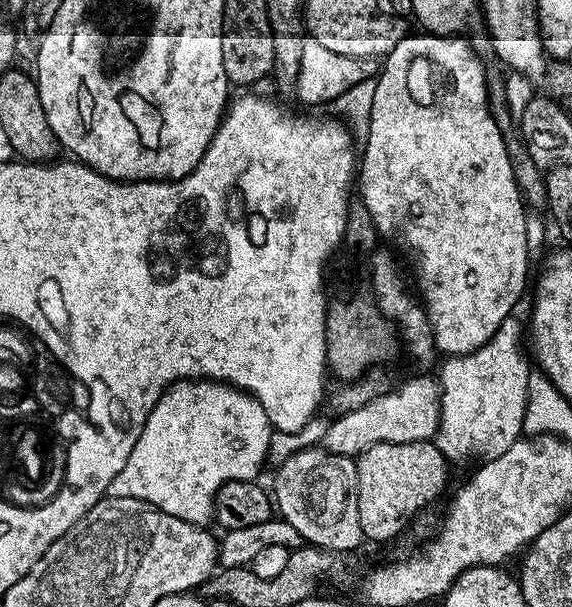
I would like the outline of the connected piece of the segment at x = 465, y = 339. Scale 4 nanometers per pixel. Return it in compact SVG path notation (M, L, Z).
M410 33L403 40L399 40L399 44L395 44L395 48L383 59L383 65L376 77L378 88L375 91L375 100L372 101L370 132L363 143L365 152L361 152L359 156L359 173L355 178L355 186L359 191L360 202L365 205L367 212L371 212L371 220L378 235L382 239L390 238L397 246L405 246L405 254L417 273L418 284L421 285L420 297L433 329L434 347L440 353L442 350L445 356L463 355L483 348L495 336L499 326L511 317L517 301L525 294L531 265L527 252L527 203L521 197L521 189L517 186L515 172L511 168L511 160L505 147L505 137L499 132L499 124L495 124L493 111L489 109L489 82L487 77L485 78L485 66L481 63L480 56L473 51L471 43L464 42L464 37L416 33Z

